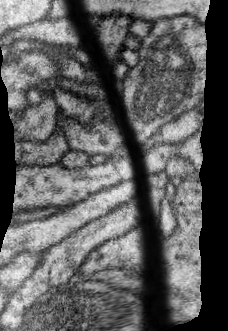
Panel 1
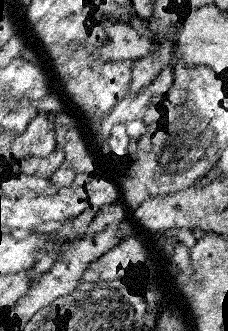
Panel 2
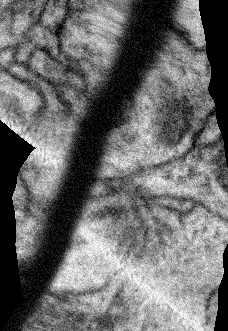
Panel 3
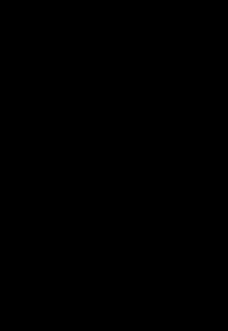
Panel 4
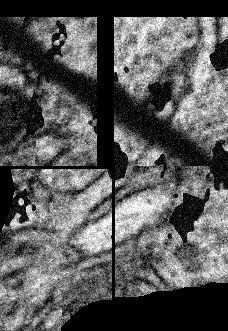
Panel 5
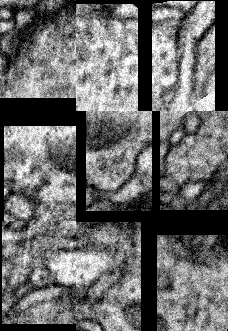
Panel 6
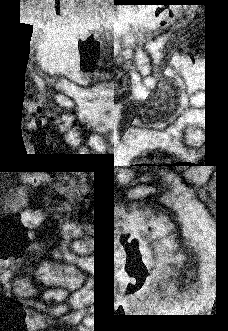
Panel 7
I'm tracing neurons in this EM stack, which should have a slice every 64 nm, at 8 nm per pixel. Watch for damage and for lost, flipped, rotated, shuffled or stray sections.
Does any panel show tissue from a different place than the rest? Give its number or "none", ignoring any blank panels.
7

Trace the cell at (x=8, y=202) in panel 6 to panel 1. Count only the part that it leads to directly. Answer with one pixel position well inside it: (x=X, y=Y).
(x=75, y=160)

